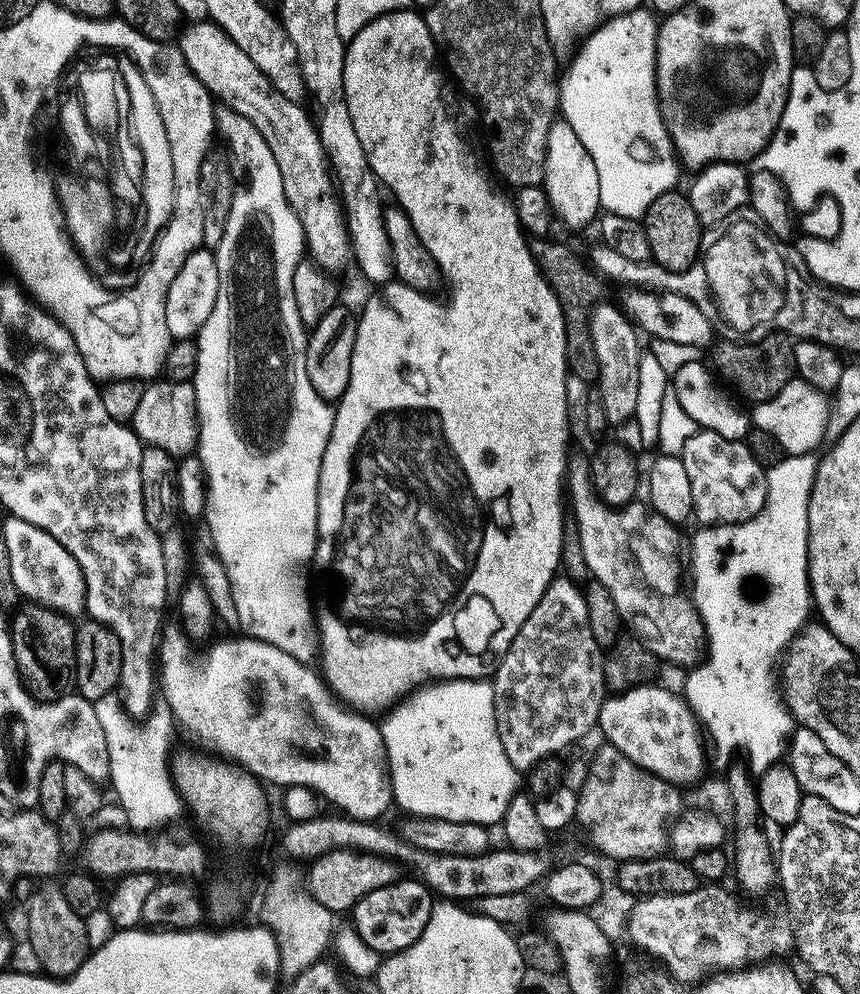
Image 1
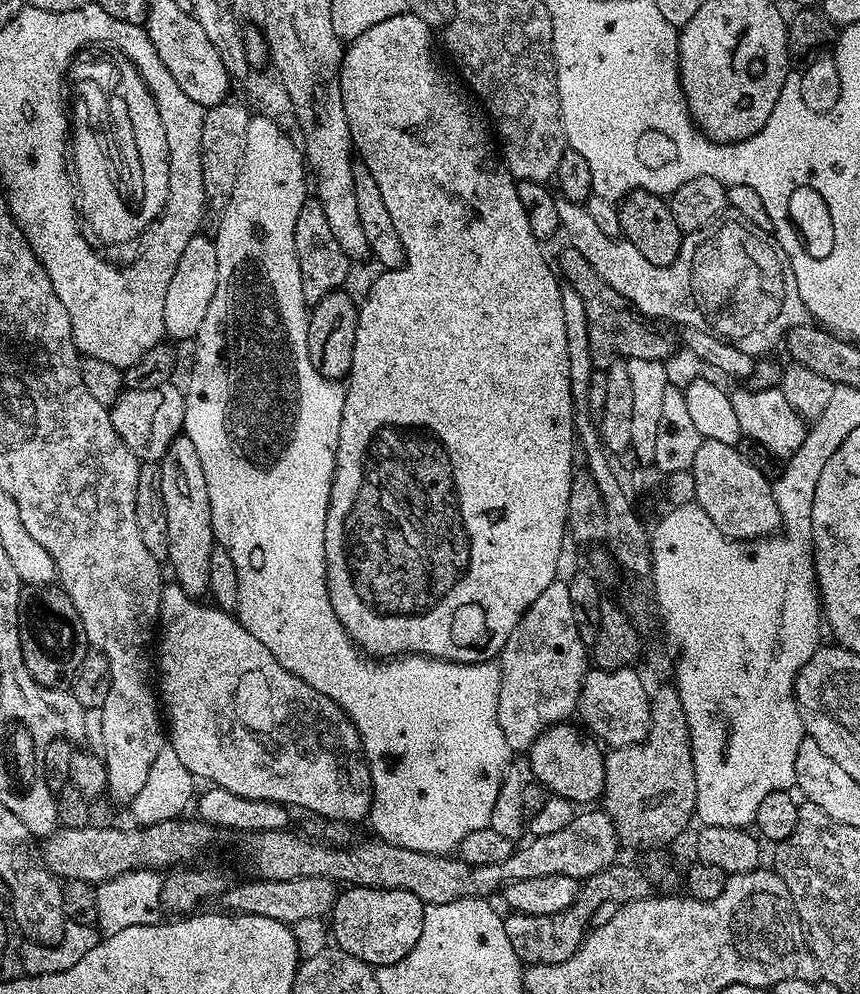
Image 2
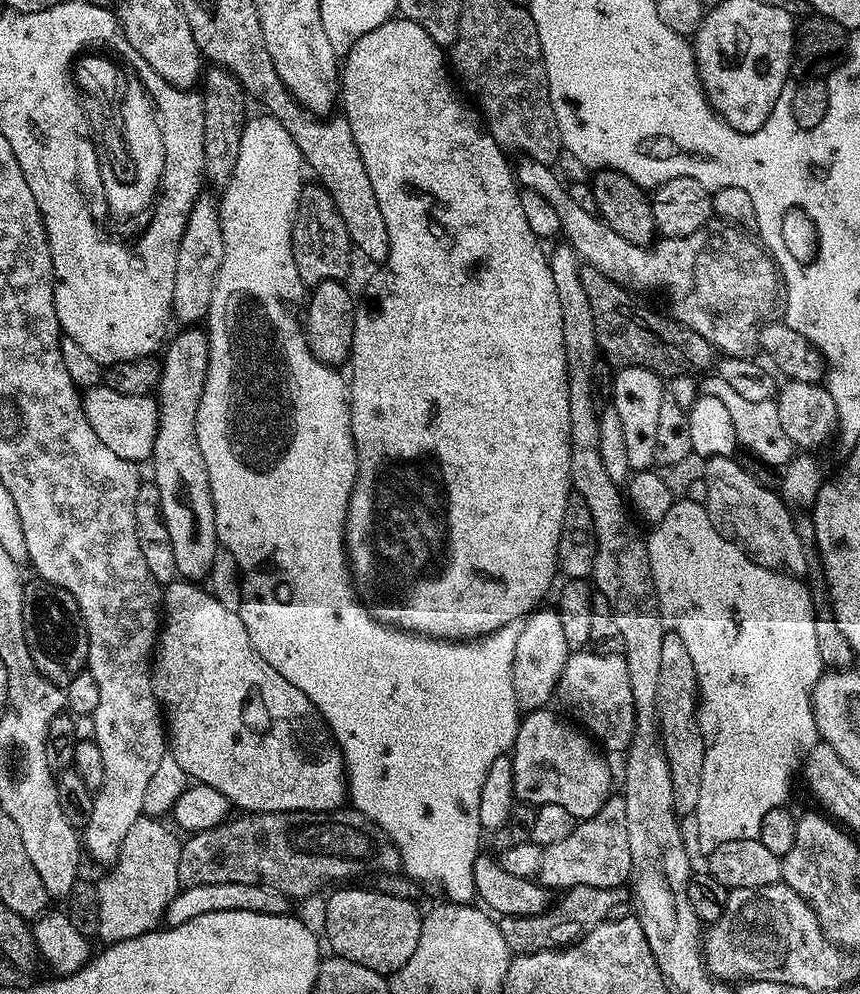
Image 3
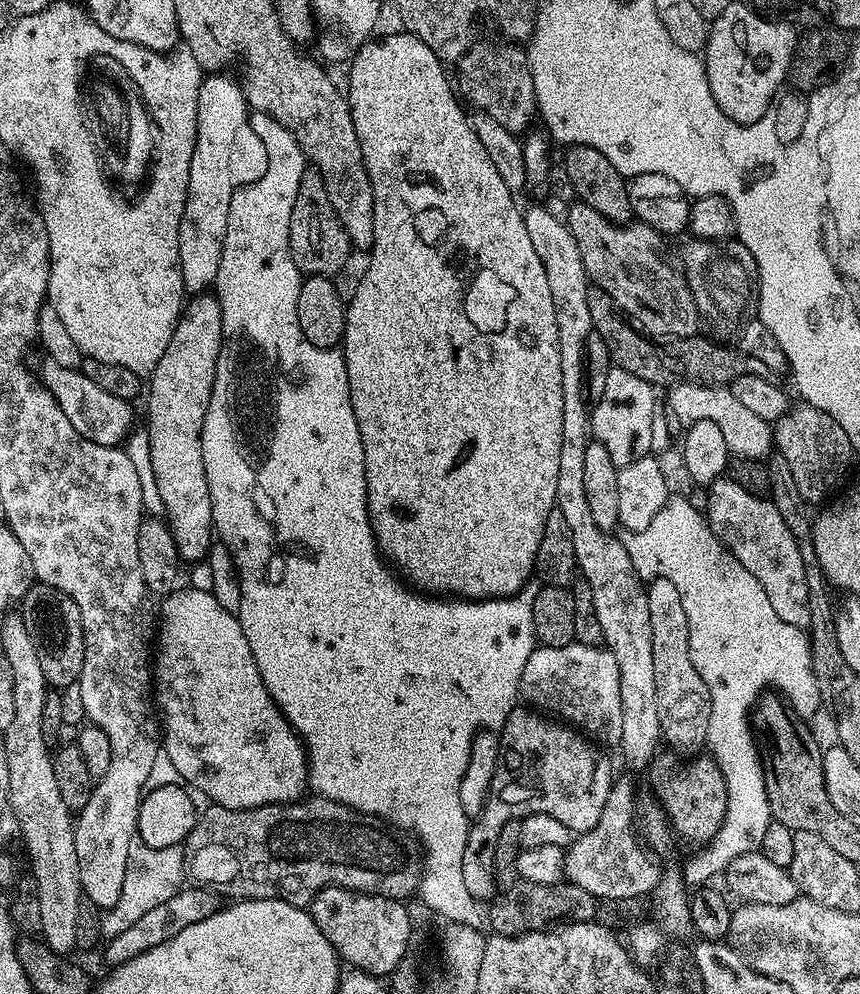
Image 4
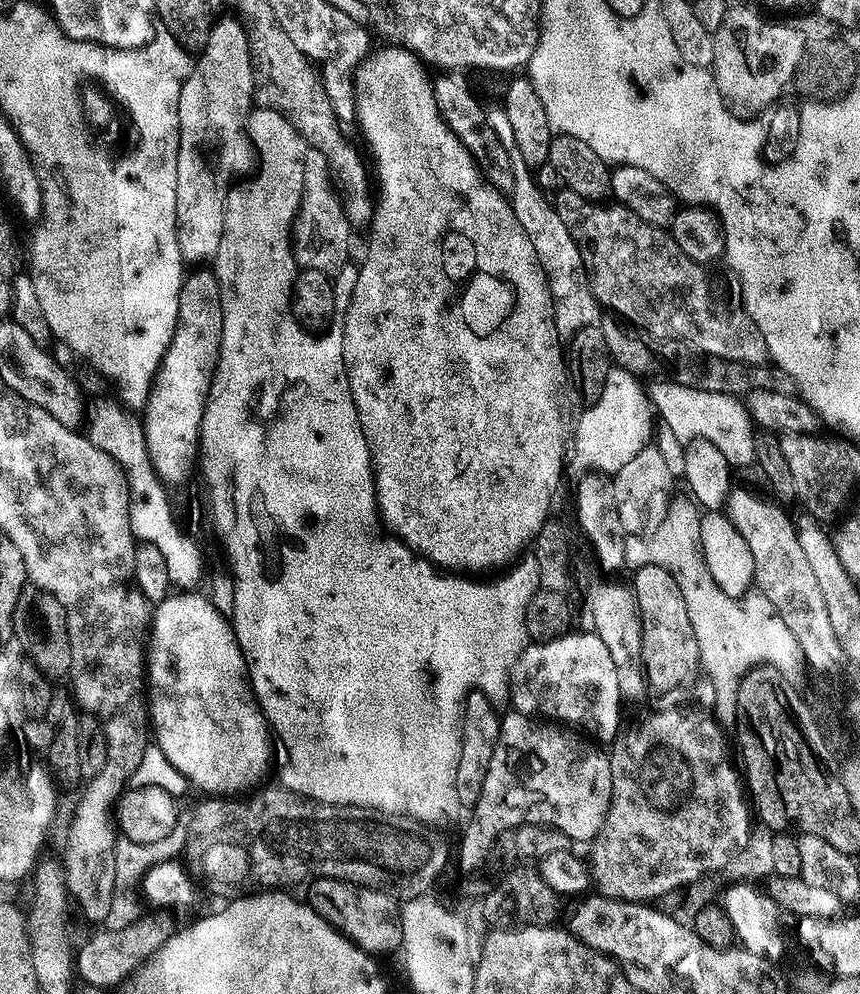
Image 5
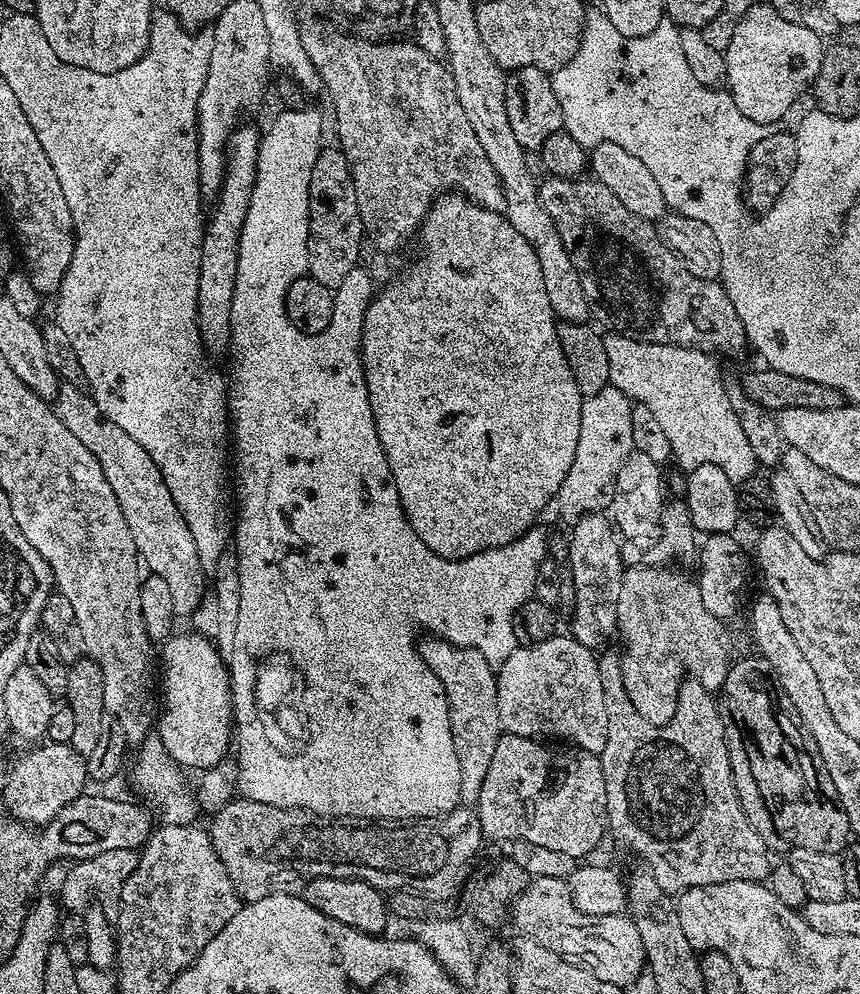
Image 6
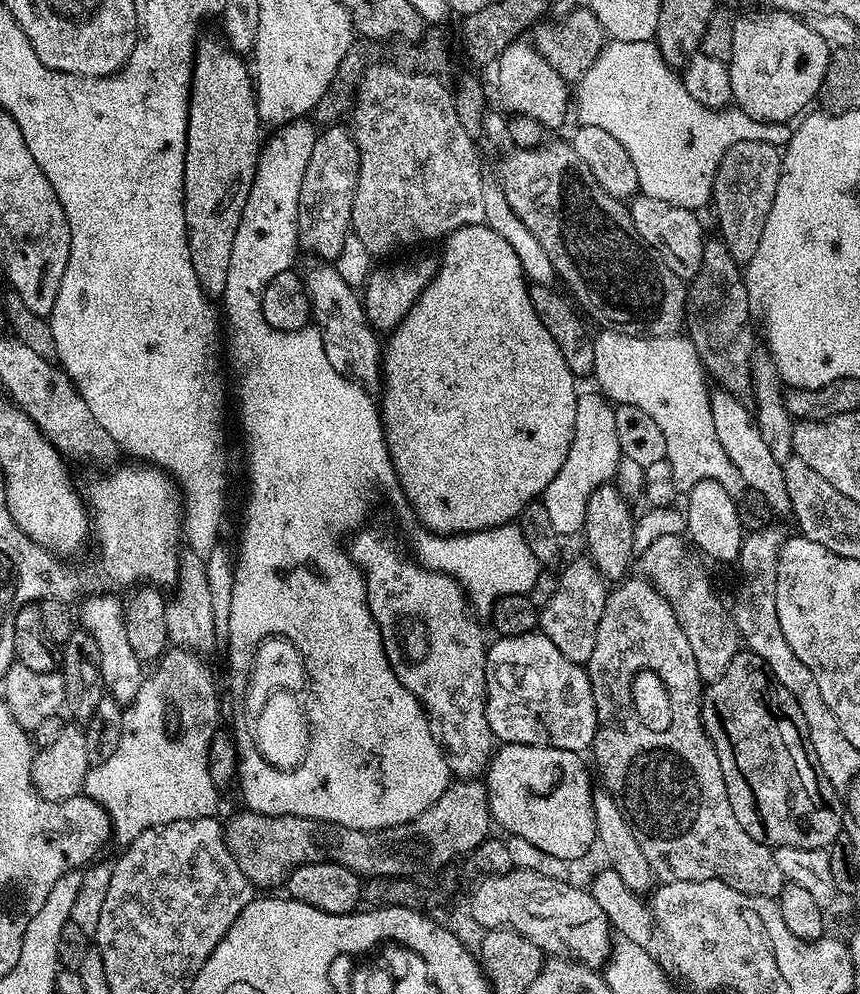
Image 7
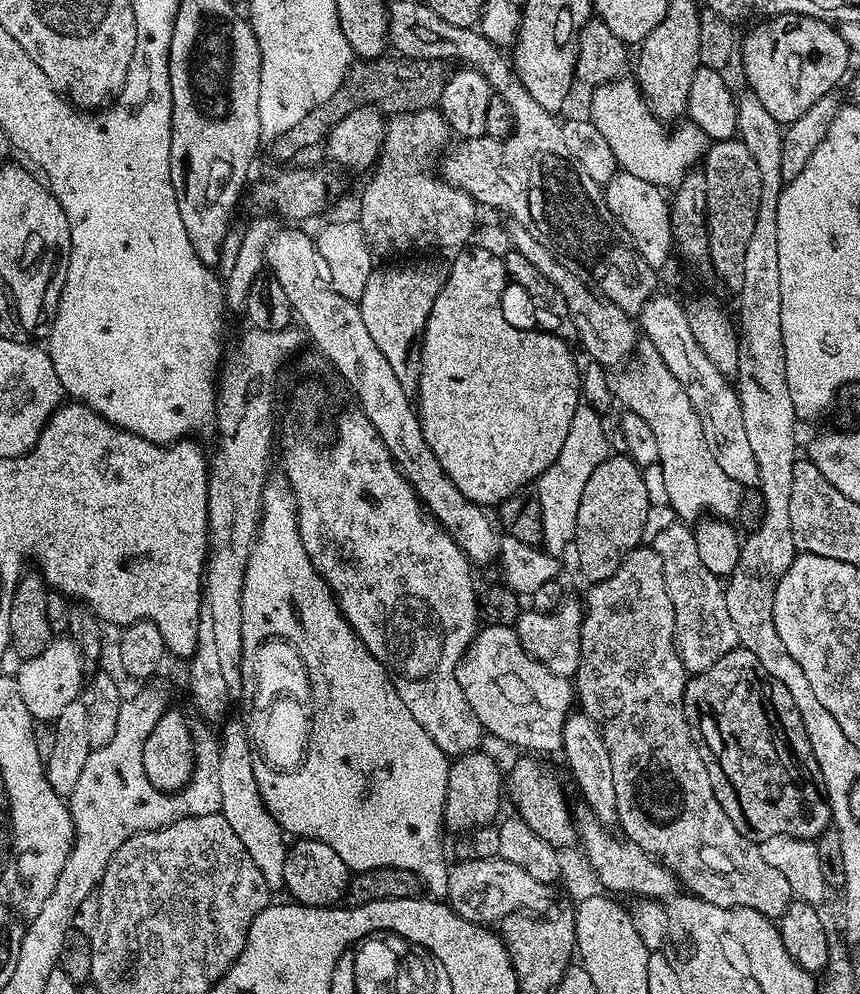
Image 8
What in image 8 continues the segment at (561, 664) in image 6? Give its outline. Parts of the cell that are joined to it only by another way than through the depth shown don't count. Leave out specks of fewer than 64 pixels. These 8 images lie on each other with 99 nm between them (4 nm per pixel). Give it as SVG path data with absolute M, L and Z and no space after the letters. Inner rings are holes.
M489 624L477 631L456 672L470 702L470 710L478 718L489 737L497 736L528 754L559 753L564 747L562 730L566 718L574 711L574 684L560 677L541 661L531 656L520 644L515 627Z

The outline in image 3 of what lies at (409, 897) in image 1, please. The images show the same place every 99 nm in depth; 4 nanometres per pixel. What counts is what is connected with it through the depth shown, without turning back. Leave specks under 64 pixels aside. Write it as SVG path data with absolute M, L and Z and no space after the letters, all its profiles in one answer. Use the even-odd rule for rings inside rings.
M340 886L337 892L328 896L324 904L324 936L333 953L350 962L358 962L358 966L366 966L381 974L395 974L406 962L410 962L410 954L418 947L418 938L422 934L422 912L419 912L408 896L391 896L379 890L371 892L368 888L352 888L356 886Z

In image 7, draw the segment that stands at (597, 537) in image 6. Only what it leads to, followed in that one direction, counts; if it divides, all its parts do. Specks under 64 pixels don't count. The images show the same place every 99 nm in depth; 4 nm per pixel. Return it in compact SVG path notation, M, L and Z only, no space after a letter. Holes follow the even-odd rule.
M583 556L566 564L559 573L551 601L541 607L539 629L566 658L586 664L594 652L597 628L605 612L609 591L606 578L589 557Z

